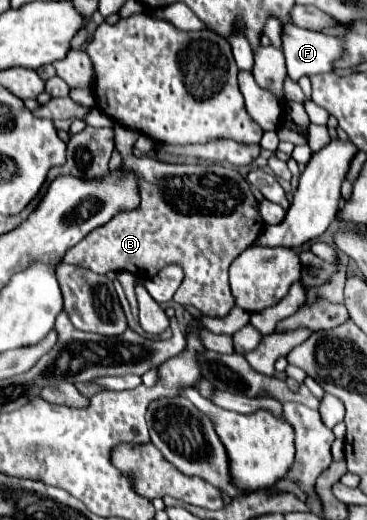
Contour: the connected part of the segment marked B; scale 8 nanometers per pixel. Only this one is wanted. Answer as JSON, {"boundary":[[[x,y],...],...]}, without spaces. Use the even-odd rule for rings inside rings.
{"boundary":[[[113,126],[113,142],[115,148],[123,154],[123,170],[135,172],[139,178],[141,188],[141,208],[123,212],[115,216],[107,226],[97,228],[89,236],[85,236],[79,244],[75,244],[65,256],[65,264],[81,266],[87,270],[93,270],[97,274],[113,272],[131,272],[139,280],[153,278],[161,268],[167,264],[181,264],[185,270],[185,278],[175,292],[173,300],[181,306],[195,306],[205,316],[227,316],[231,308],[235,306],[235,298],[229,288],[229,266],[231,262],[251,248],[257,240],[257,228],[261,228],[263,218],[259,214],[259,204],[251,192],[251,184],[235,170],[235,166],[229,164],[167,164],[159,162],[155,158],[135,158],[131,156],[133,144],[137,140],[137,132],[127,126]]]}

